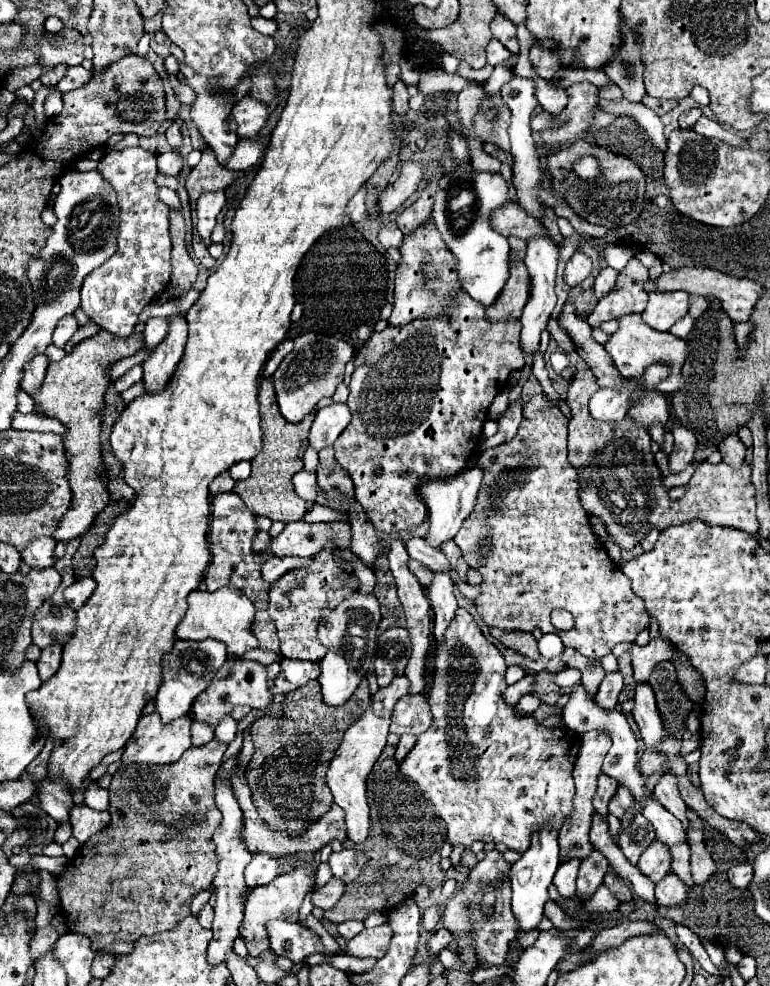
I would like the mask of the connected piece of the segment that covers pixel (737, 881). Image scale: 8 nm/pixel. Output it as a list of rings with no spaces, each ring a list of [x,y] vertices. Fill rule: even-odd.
[[[748,862],[744,864],[736,864],[728,870],[728,882],[734,886],[734,888],[740,888],[740,890],[746,890],[748,884],[752,882],[752,876],[754,876],[754,870]]]

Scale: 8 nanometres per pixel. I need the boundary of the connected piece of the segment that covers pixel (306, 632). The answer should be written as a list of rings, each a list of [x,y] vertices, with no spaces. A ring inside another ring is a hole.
[[[328,544],[318,554],[312,556],[312,564],[306,568],[292,568],[280,580],[270,586],[270,604],[268,612],[276,624],[282,656],[296,660],[320,662],[326,656],[326,648],[318,640],[318,624],[322,620],[320,612],[332,610],[340,604],[340,600],[348,598],[354,590],[360,588],[360,580],[354,572],[346,572],[340,564],[342,560],[336,556],[338,546]]]

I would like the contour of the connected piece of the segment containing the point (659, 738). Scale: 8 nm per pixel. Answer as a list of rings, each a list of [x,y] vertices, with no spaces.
[[[638,684],[634,700],[636,704],[634,704],[632,716],[640,728],[640,738],[644,740],[646,750],[654,748],[656,752],[664,754],[666,760],[672,760],[674,756],[678,756],[682,742],[670,738],[670,734],[666,732],[660,712],[656,708],[656,698],[650,684]]]

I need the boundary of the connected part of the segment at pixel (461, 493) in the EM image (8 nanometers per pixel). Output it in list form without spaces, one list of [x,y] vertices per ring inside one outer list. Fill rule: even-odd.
[[[476,464],[472,468],[468,468],[466,472],[450,478],[450,480],[424,480],[418,488],[420,498],[424,500],[426,508],[428,508],[428,522],[430,522],[430,530],[426,536],[426,542],[434,548],[440,548],[442,542],[452,540],[456,536],[456,532],[460,530],[462,522],[468,518],[468,514],[472,512],[474,504],[476,504],[476,496],[482,484],[482,464]]]

